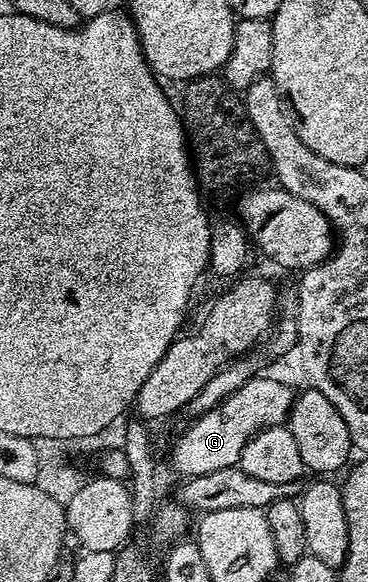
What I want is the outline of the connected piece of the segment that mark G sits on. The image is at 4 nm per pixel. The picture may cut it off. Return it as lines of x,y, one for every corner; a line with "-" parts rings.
256,375
233,395
207,413
198,414
195,421
175,441
171,449
171,465
184,478
209,475
209,471
221,471
221,467
238,465
239,456
251,437
263,429
283,425
288,420
293,404
293,392
283,381
275,377

